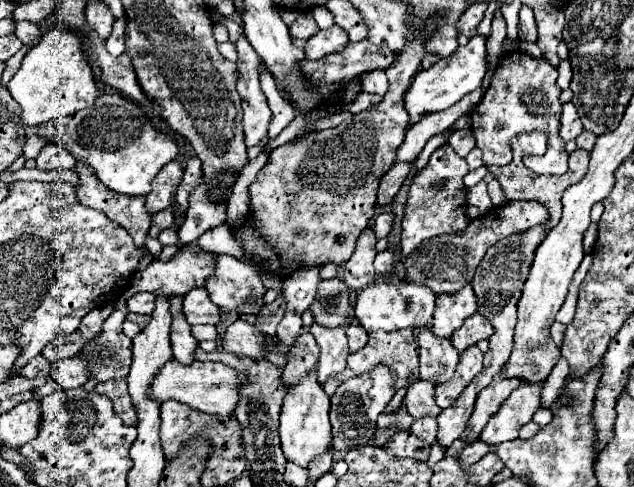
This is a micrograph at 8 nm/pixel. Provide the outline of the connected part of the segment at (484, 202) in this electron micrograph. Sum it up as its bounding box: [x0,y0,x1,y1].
[468,181,492,213]

